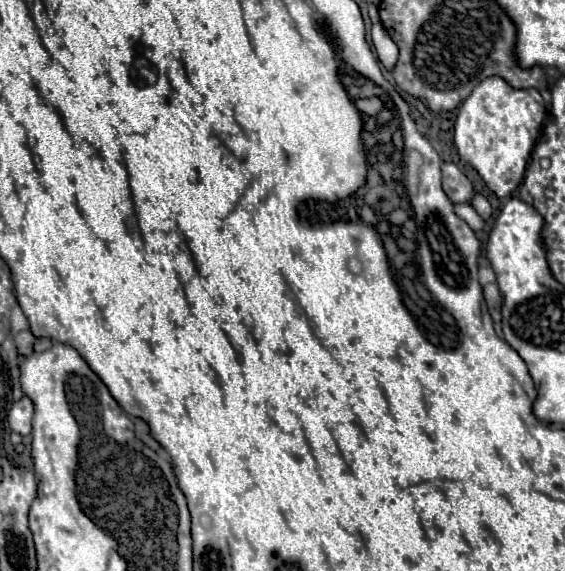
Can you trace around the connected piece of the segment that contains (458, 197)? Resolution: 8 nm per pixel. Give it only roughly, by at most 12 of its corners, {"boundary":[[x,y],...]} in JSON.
{"boundary":[[445,162],[443,190],[453,204],[471,204],[473,184]]}

